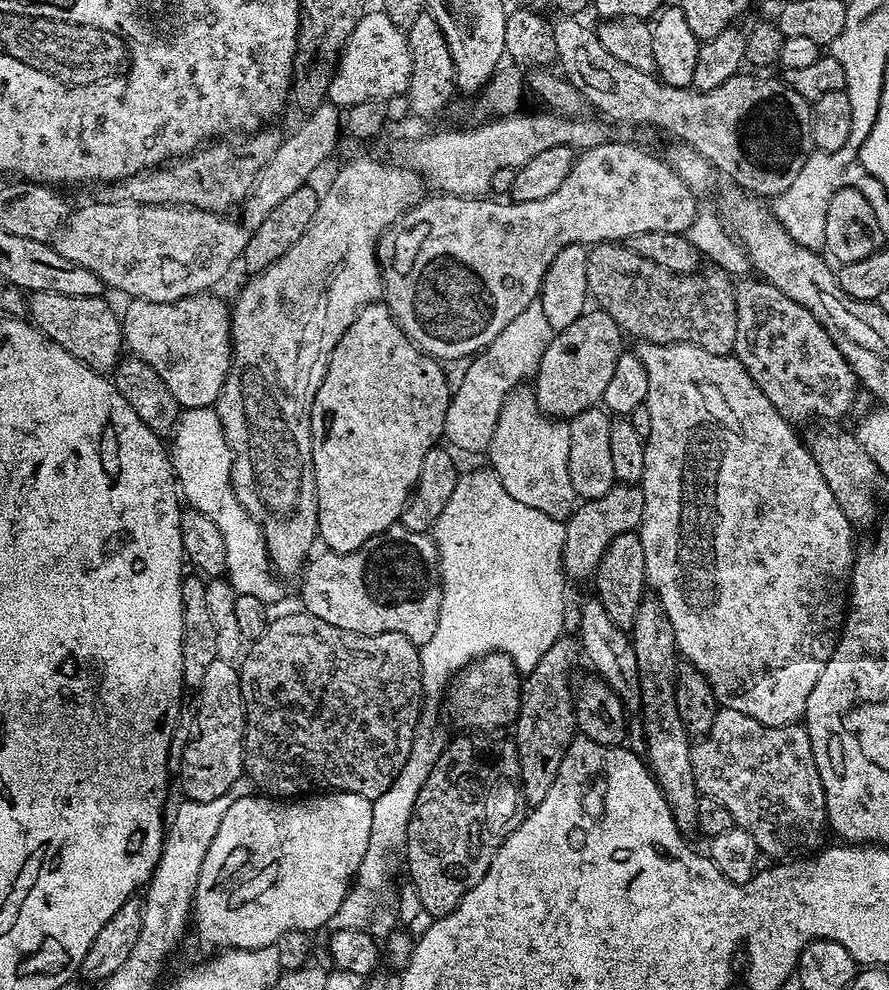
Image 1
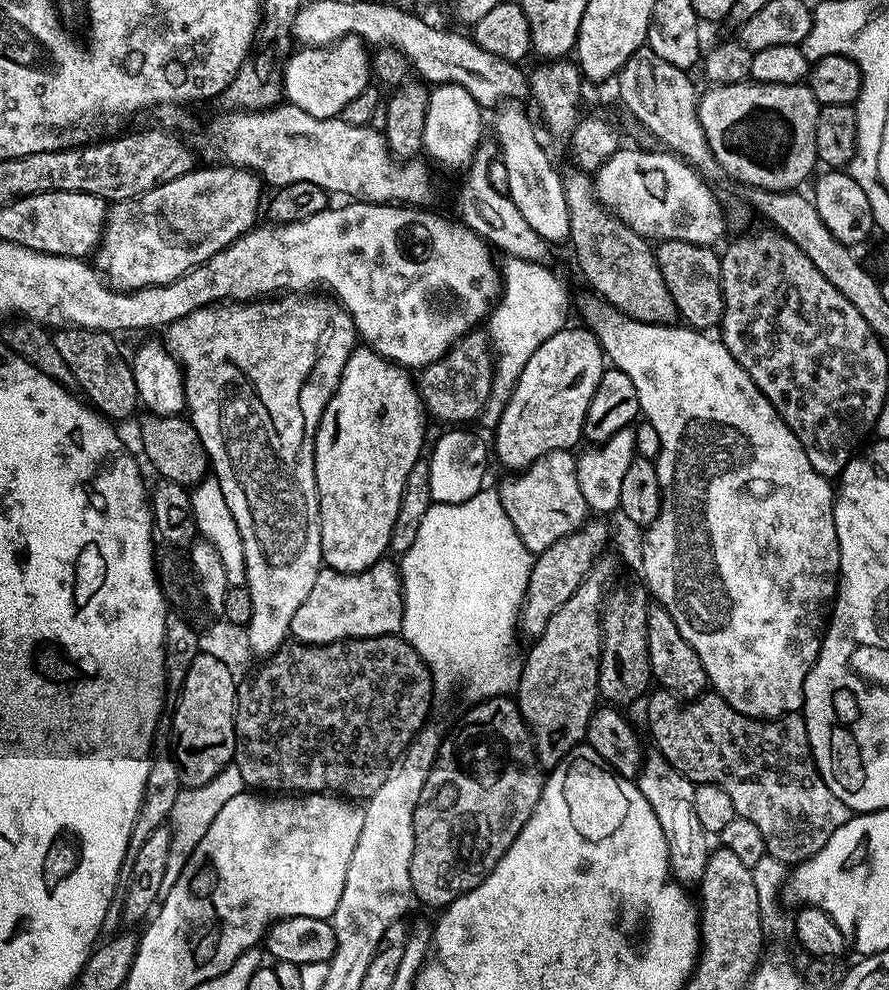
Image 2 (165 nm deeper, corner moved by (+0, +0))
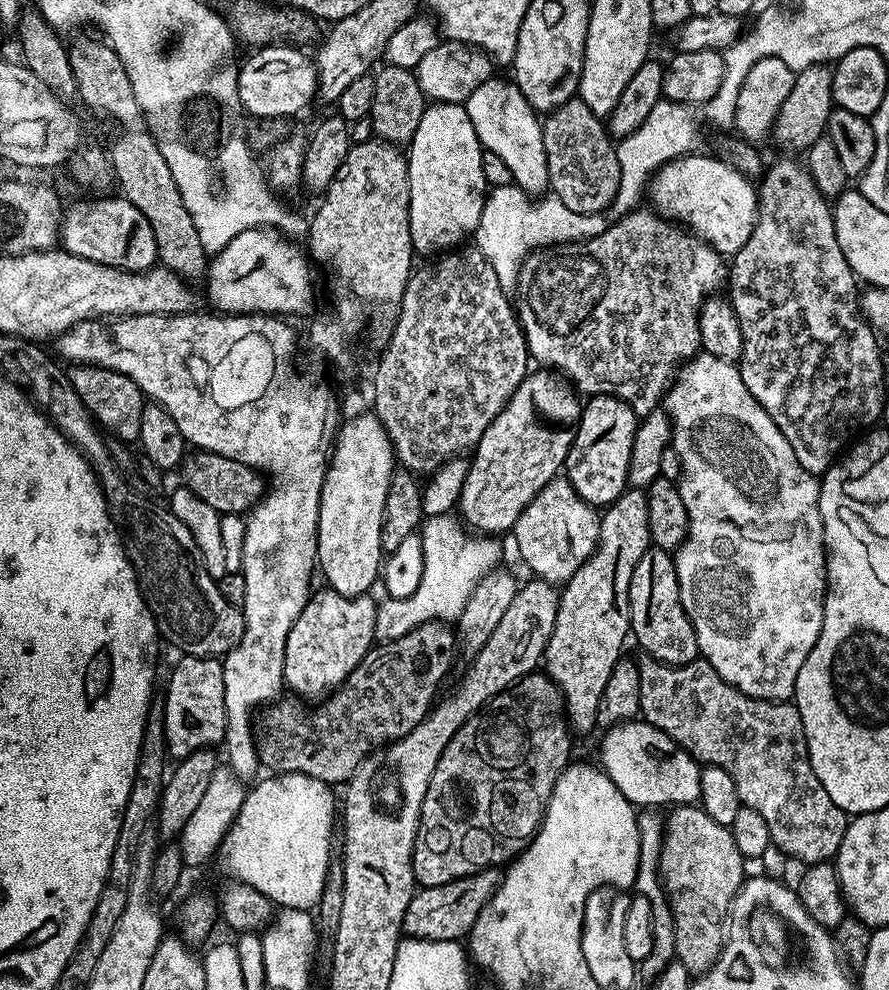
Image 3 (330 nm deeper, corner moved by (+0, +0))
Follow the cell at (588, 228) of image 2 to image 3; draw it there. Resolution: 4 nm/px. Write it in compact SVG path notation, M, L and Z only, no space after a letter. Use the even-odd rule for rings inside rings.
M579 98L567 100L560 108L555 108L554 111L547 113L542 120L544 129L544 140L546 148L546 166L549 168L548 188L551 195L557 196L564 203L565 209L569 213L583 212L603 212L613 207L612 199L620 185L620 163L618 162L618 154L616 153L616 144L610 139L605 121L601 117L594 114L594 110L590 110L590 106L586 106L586 102L582 102Z

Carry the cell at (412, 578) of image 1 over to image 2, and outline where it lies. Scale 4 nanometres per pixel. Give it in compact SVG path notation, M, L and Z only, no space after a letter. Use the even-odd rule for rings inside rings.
M381 558L361 572L335 572L321 567L306 602L298 606L288 627L289 633L302 644L333 644L362 636L390 636L402 629L404 587L395 559Z

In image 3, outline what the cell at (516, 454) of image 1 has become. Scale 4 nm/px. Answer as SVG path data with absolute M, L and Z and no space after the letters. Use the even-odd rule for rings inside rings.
M563 475L554 477L522 510L514 529L516 548L533 577L549 584L563 586L596 550L600 537L600 516L597 509L587 504L576 493L574 486Z

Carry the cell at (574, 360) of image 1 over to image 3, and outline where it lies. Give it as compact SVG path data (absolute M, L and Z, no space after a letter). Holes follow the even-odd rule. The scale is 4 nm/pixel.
M552 370L529 371L518 390L514 390L510 402L501 410L498 418L490 422L486 434L482 434L482 438L476 443L476 457L471 457L458 508L459 511L464 511L463 523L473 533L511 533L515 529L522 510L526 510L526 506L538 494L538 490L542 490L546 482L561 475L564 460L568 457L568 451L576 437L576 427L580 425L581 411L581 397L565 377Z

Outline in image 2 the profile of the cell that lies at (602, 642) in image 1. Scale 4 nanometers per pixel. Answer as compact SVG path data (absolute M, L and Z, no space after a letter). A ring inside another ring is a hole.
M655 750L643 753L640 775L635 777L634 783L642 790L642 798L650 802L650 810L654 810L658 826L662 826L662 834L666 834L671 875L685 886L699 885L710 855L710 834L702 830L702 822L698 822L698 813L694 811L696 785L690 778L686 778L686 774L674 770L663 754Z

